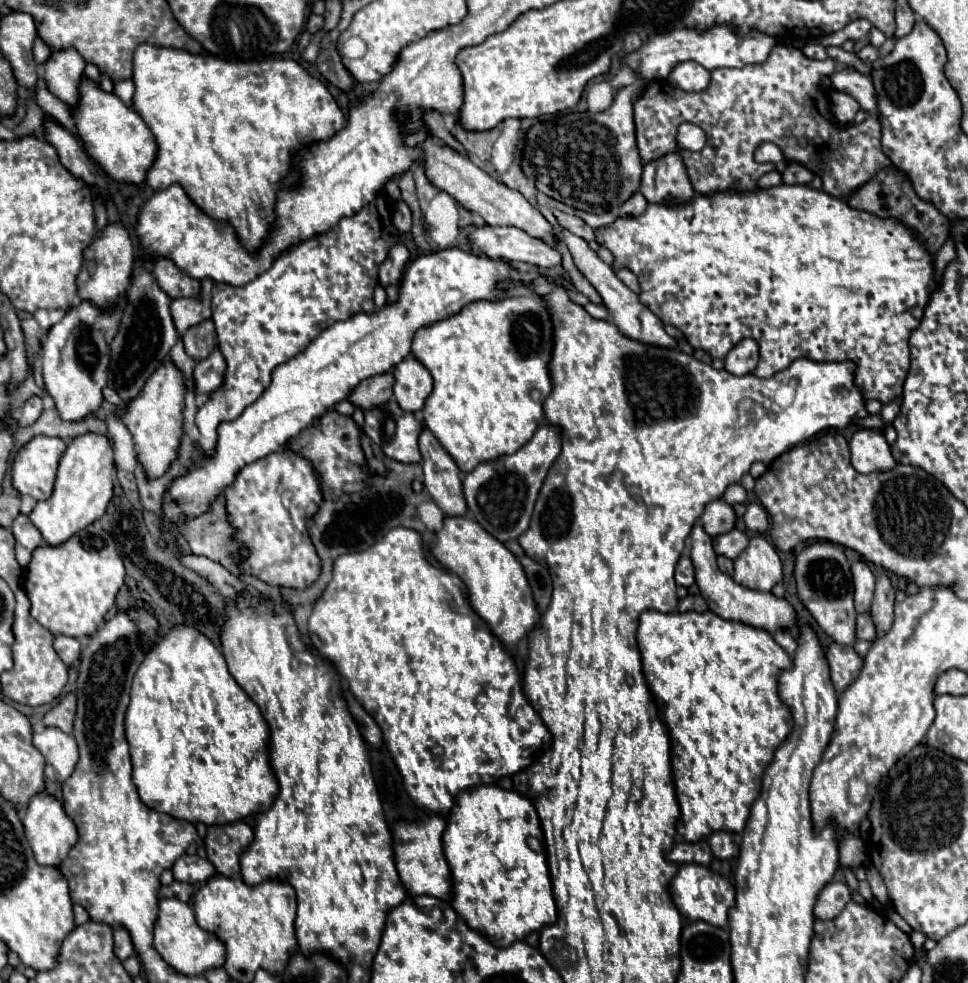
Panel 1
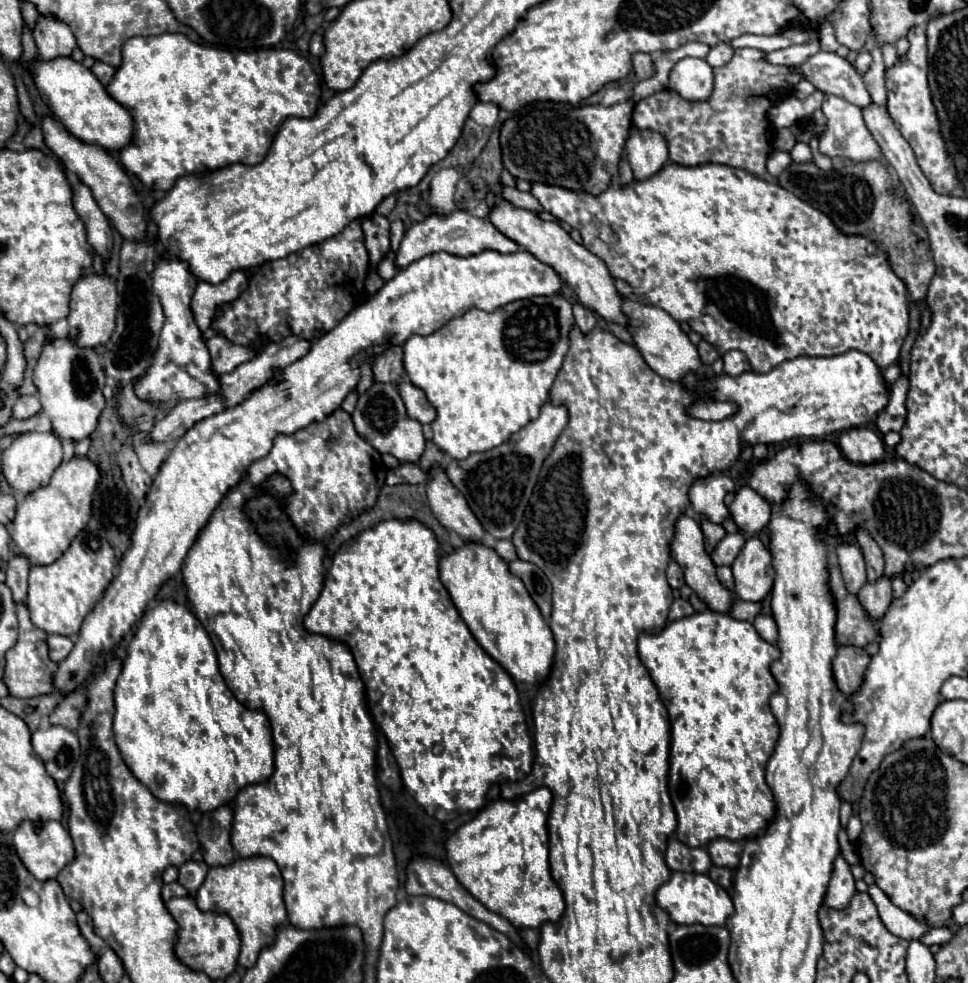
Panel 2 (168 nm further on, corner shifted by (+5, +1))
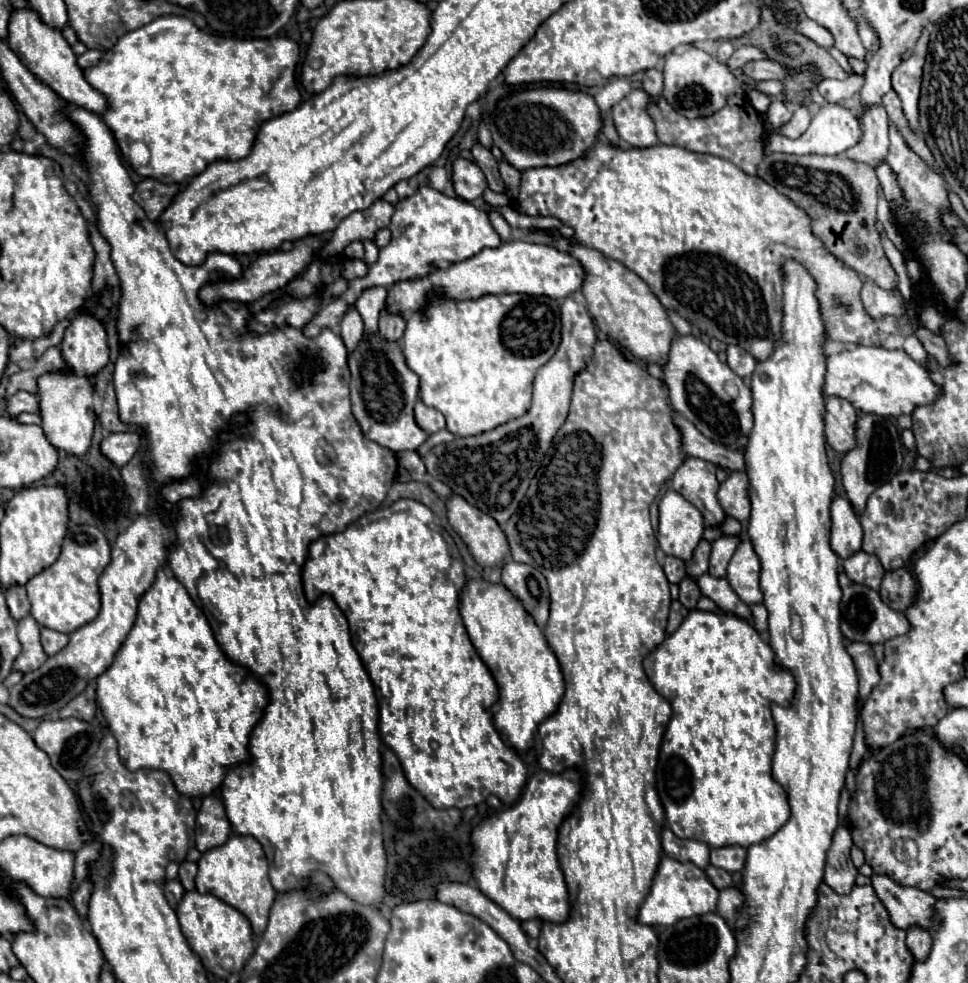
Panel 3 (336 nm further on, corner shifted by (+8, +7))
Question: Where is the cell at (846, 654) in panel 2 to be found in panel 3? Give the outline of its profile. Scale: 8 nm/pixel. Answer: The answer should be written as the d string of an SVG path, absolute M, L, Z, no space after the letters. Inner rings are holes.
M852 642L848 646L848 654L852 656L858 674L858 696L868 698L872 688L880 682L880 672L878 672L880 662L876 660L872 646L864 642Z

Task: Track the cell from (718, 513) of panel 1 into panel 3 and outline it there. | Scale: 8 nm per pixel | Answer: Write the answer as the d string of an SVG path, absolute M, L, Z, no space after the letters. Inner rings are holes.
M700 540L700 544L696 546L692 558L686 562L688 578L696 580L700 574L704 574L708 570L708 558L710 558L710 542Z

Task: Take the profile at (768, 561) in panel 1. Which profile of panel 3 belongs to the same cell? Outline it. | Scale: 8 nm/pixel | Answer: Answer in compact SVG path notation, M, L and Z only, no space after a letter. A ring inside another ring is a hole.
M742 540L728 564L728 576L732 590L748 606L762 602L762 590L758 584L760 578L760 558L752 548L750 540Z

